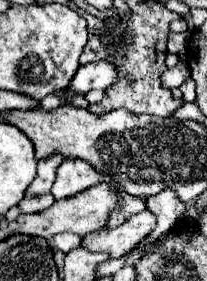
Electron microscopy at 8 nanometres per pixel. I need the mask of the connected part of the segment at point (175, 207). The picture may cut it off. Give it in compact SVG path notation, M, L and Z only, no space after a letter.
M171 190L159 192L159 194L151 196L151 198L147 198L145 206L151 212L155 212L155 216L157 216L157 228L147 238L147 242L153 242L157 236L173 230L183 220L183 202Z

